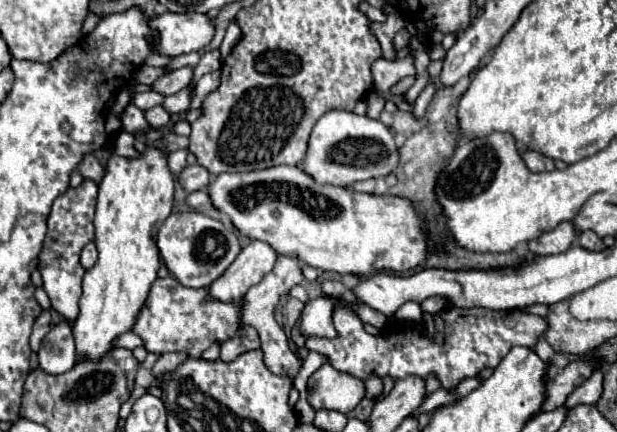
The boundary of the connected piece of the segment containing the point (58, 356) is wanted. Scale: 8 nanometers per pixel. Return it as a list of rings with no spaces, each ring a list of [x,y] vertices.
[[[59,322],[41,342],[39,364],[49,374],[61,374],[73,368],[75,360],[77,352],[75,352],[75,338],[71,326],[67,322]]]

